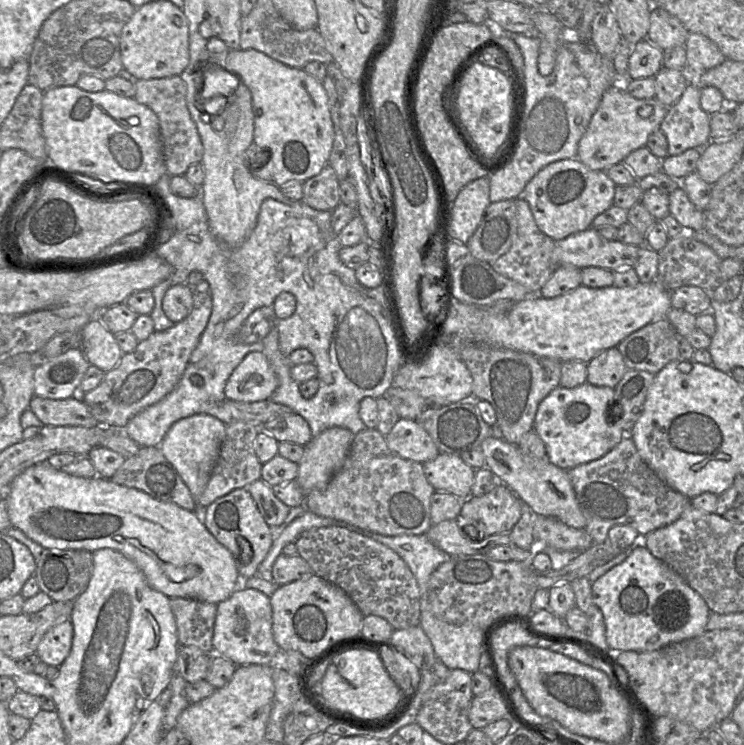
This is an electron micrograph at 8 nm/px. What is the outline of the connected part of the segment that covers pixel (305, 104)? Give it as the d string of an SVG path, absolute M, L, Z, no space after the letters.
M255 49L231 52L225 70L243 82L251 93L253 142L262 151L269 152L273 183L281 187L293 182L304 183L317 176L328 164L335 138L322 82L302 68L289 67Z

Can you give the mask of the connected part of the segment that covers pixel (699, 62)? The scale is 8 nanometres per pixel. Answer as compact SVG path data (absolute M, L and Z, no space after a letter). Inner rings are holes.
M690 33L685 42L686 65L694 71L706 71L721 65L726 57L717 45L707 37Z

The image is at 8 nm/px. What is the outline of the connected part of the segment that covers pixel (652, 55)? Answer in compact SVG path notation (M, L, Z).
M647 38L636 43L628 60L629 79L652 78L662 68L663 50Z

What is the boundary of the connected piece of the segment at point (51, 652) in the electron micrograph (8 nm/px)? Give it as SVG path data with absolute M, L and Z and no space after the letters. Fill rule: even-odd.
M63 619L51 627L41 639L36 654L49 666L61 666L68 657L74 628L70 619Z

